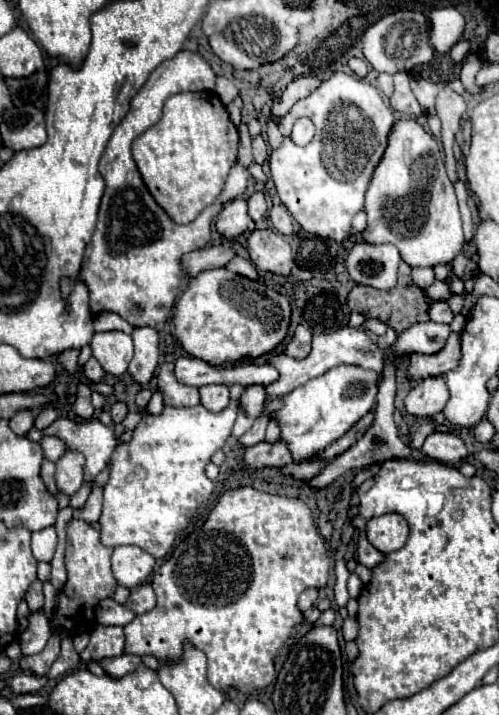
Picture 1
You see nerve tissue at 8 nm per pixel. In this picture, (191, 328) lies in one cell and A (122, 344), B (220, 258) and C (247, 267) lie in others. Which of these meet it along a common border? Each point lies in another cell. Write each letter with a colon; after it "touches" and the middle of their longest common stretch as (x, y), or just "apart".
A: apart
B: touches (204, 271)
C: touches (243, 275)

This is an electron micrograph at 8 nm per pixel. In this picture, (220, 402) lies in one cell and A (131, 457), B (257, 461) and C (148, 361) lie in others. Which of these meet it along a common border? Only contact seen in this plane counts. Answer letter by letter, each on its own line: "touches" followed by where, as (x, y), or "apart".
A: touches (218, 411)
B: apart
C: apart

